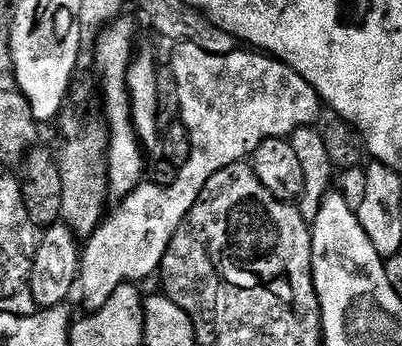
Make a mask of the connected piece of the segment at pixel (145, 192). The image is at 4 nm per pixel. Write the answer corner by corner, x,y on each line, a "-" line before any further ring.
177,43
174,44
173,50
175,52
171,55
171,75
175,78
175,95
179,98
179,115
178,118
186,125
187,131
191,135
191,152
189,157
182,160
181,168
173,181
169,185
155,185
150,181
145,181
134,188
129,194
122,196
120,203
111,213
109,217
104,218
98,227
91,234
91,238
86,240
85,246
81,251
81,262
79,265
79,274
77,280
77,287
80,291
83,290
83,299
87,302
87,311
94,313
101,310
105,305
105,301
109,301
109,297
113,297
113,293
119,288
122,283
131,283
132,281
139,281
135,279
147,279
151,274
158,272
163,266
163,258
169,249
169,245
173,241
173,237
177,233
177,229
183,223
183,218
191,212
193,205
199,199
200,193
204,189
204,185
209,181
211,175
216,175
221,169
225,169
234,163
242,163
258,148
263,139
277,138
287,139
299,127
312,126
313,121
319,115
319,107
321,108
321,100
319,94
315,92
309,85
309,81
305,81
305,77
297,74
289,65
285,65
279,59
273,59
266,53
256,53
251,49
236,49
233,53
228,55
214,55
205,49
201,49
192,43

